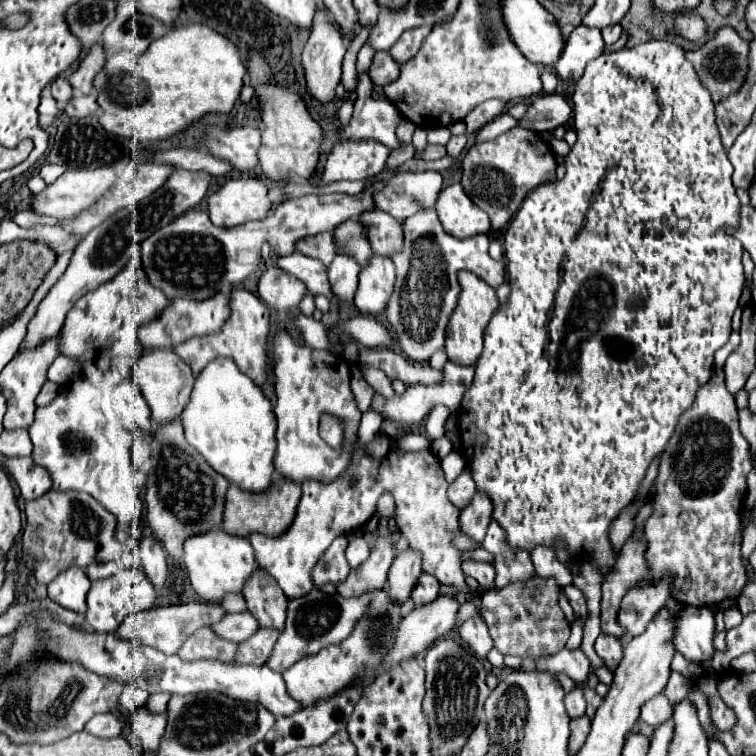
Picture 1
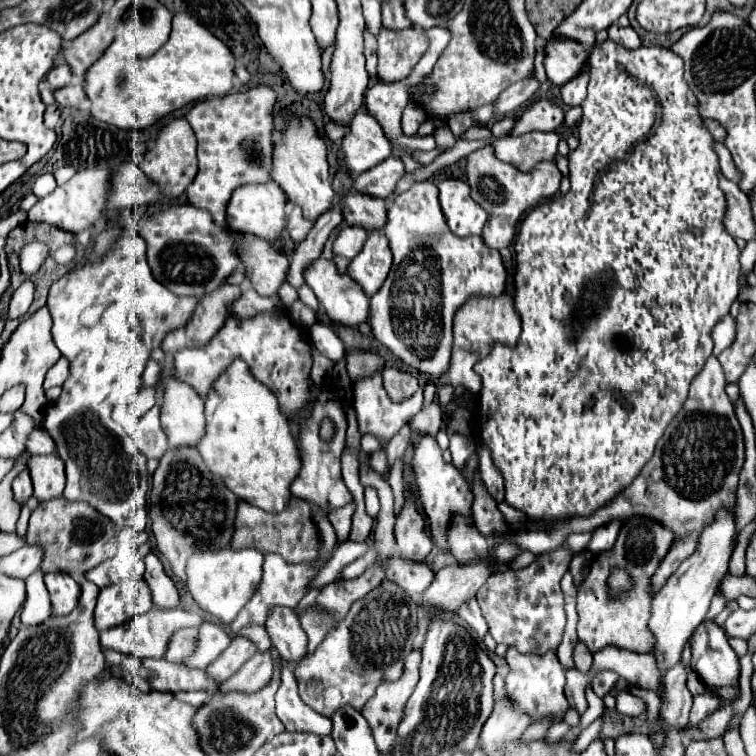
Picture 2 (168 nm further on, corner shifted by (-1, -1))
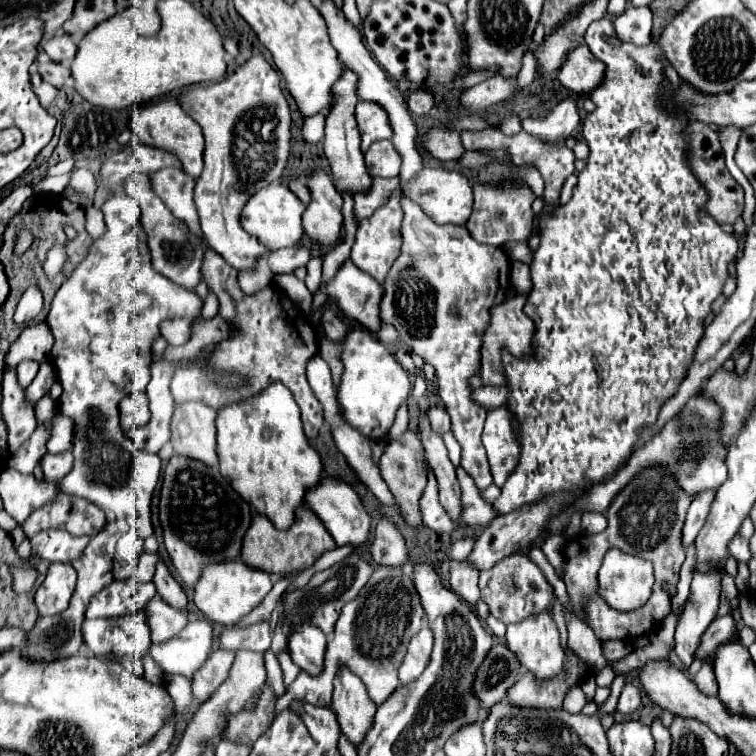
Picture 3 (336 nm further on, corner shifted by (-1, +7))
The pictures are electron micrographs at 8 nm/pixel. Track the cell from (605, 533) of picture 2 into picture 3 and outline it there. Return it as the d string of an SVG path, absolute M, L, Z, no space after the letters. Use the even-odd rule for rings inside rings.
M584 513L582 515L582 531L594 535L608 527L608 519L602 513Z

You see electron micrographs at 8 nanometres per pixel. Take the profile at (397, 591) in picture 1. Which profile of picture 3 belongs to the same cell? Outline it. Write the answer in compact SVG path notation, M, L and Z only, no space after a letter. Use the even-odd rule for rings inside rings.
M406 431L398 441L390 441L384 447L384 455L380 459L380 473L382 473L382 479L386 481L388 489L392 491L394 499L398 501L404 521L412 529L424 527L422 513L420 513L420 497L426 487L426 463L424 463L424 449L422 449L418 433Z

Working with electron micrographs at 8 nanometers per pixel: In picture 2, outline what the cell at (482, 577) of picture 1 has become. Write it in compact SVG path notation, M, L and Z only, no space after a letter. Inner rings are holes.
M454 515L450 527L446 529L446 535L448 535L448 545L452 555L462 565L486 557L488 549L492 547L492 543L478 531L472 517Z

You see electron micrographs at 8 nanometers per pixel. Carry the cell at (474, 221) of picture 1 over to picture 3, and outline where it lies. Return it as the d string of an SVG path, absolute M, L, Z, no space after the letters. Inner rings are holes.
M426 167L420 171L406 187L406 195L422 205L422 209L440 225L452 223L452 225L466 225L466 219L470 217L472 207L472 187L466 179L466 175L458 171L446 171L446 169L430 169Z

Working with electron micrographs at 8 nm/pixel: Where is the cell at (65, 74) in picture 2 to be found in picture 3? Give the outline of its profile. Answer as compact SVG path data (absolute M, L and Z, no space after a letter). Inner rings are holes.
M62 35L62 37L56 37L52 41L46 41L42 43L42 49L46 51L46 55L54 61L54 63L72 63L74 61L74 55L76 55L76 39L72 35Z

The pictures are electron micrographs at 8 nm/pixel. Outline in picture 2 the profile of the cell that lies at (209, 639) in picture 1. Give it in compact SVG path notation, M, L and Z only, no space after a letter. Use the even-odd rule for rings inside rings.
M186 627L186 629L178 629L170 641L168 641L168 649L166 649L166 661L170 663L180 663L182 659L186 659L186 655L190 655L190 651L194 649L198 637L198 629L194 627Z

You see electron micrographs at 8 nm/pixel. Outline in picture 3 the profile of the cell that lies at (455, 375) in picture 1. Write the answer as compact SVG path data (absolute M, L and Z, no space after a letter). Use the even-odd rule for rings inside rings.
M352 329L348 337L342 341L342 363L344 375L338 389L338 401L344 409L344 419L358 429L368 439L382 439L388 435L394 425L396 411L404 405L412 391L412 381L406 369L398 363L398 359L384 347L370 331Z

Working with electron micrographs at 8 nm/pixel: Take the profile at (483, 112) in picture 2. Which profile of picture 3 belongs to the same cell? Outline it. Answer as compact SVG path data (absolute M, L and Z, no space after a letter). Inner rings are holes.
M536 46L530 47L524 55L522 61L522 69L517 77L517 92L521 92L525 87L529 86L535 80L535 59L533 51Z

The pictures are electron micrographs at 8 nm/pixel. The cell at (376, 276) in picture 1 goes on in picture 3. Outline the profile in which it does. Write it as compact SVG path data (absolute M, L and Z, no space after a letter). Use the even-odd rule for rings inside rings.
M390 195L390 199L386 199L386 203L382 207L378 207L378 211L374 211L374 215L370 219L364 219L358 227L356 241L354 241L352 253L350 253L350 261L356 267L360 267L364 273L374 277L378 283L384 283L388 269L400 255L400 245L402 245L400 223L402 223L400 199L398 199L398 195Z

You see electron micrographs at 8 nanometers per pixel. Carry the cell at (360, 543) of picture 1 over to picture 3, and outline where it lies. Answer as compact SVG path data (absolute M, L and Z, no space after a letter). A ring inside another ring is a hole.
M264 683L256 707L244 709L238 715L230 715L230 723L226 725L226 735L222 735L222 739L252 745L262 733L268 731L270 723L274 721L276 701L278 697L274 695L272 685Z

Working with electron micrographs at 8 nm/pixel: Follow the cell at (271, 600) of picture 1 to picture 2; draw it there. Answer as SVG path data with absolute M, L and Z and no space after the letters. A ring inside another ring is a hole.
M274 607L274 611L270 611L270 619L266 621L266 631L284 661L300 663L306 657L308 637L292 609Z

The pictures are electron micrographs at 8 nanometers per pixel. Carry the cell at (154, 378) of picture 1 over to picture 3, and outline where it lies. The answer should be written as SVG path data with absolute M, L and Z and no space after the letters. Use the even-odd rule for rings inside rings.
M178 403L170 423L170 443L178 455L216 465L216 411L206 403Z

